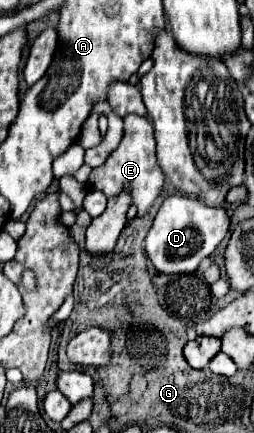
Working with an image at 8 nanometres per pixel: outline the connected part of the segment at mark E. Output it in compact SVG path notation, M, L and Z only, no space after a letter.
M125 115L123 117L125 129L123 129L123 139L117 149L109 153L105 163L101 167L95 167L89 177L89 187L103 191L107 197L115 197L123 191L131 195L133 205L137 207L137 217L147 215L155 199L163 191L163 173L159 171L157 159L155 159L155 139L153 139L153 127L149 117L141 115Z

